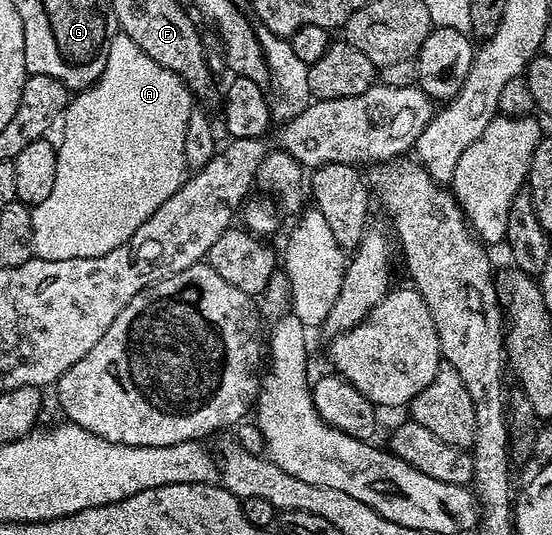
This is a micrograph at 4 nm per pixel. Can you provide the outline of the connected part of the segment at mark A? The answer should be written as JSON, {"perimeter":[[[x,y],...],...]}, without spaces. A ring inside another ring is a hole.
{"perimeter":[[[127,34],[114,35],[103,75],[96,85],[80,90],[63,114],[65,130],[57,145],[55,188],[43,203],[32,206],[34,254],[43,261],[101,257],[133,238],[186,180],[183,139],[193,104],[181,78],[155,63]]]}

